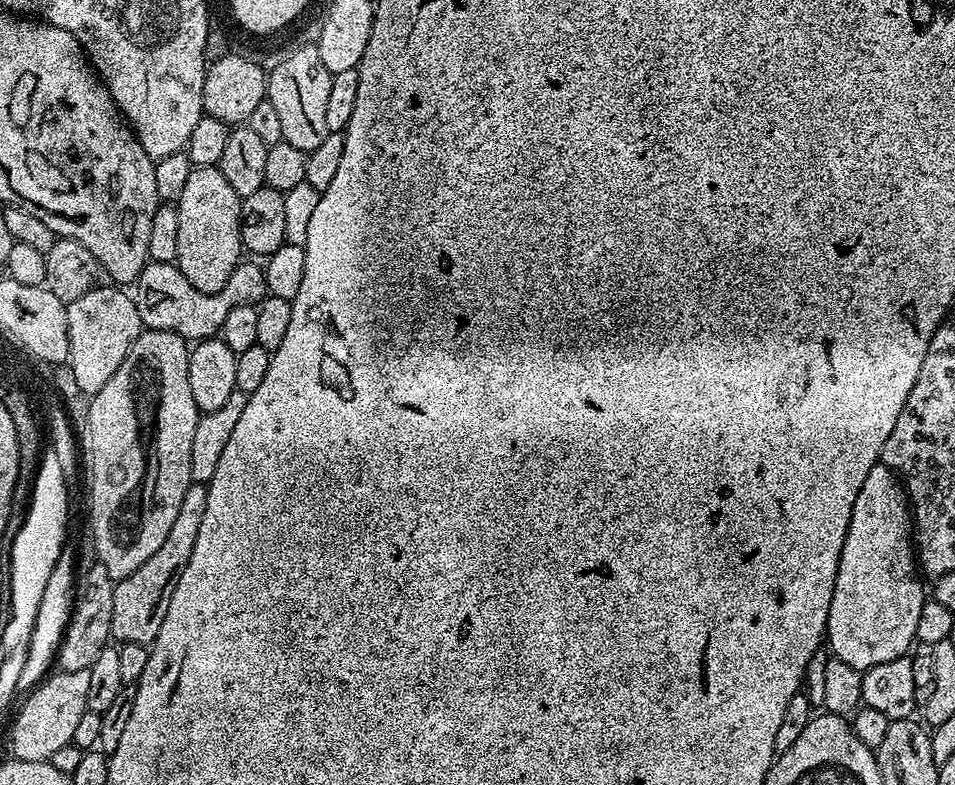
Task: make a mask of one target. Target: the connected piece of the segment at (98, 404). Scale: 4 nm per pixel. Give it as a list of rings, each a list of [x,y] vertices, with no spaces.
[[[170,330],[141,331],[110,382],[91,393],[87,437],[79,438],[78,446],[84,451],[84,476],[92,491],[91,547],[115,581],[134,574],[166,542],[166,534],[170,534],[170,526],[178,518],[182,498],[192,484],[190,449],[202,413],[194,402],[194,390],[190,390],[189,351],[189,341]]]

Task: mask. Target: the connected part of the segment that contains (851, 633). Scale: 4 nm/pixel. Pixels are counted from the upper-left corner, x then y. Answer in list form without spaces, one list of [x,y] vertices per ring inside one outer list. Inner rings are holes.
[[[878,462],[870,474],[866,474],[866,482],[862,482],[862,490],[858,490],[858,498],[854,498],[850,526],[846,530],[838,574],[834,578],[826,633],[831,655],[861,674],[874,666],[882,666],[882,662],[909,655],[908,647],[917,643],[918,618],[926,599],[925,585],[923,588],[919,579],[918,557],[914,551],[914,521],[908,494],[900,483],[900,477]]]

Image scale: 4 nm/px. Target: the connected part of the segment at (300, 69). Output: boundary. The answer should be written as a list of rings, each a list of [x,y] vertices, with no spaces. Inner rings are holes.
[[[309,42],[296,48],[285,60],[280,60],[267,73],[268,95],[274,102],[279,120],[282,121],[282,134],[290,146],[298,146],[303,152],[313,152],[322,146],[328,137],[326,126],[326,101],[330,95],[332,72],[326,70],[322,54],[318,54],[315,43]]]

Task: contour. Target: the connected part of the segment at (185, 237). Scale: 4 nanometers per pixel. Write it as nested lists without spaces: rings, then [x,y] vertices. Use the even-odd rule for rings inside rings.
[[[193,167],[186,186],[182,188],[180,199],[174,207],[178,214],[178,254],[176,267],[186,274],[190,286],[202,290],[202,294],[214,294],[230,282],[230,274],[242,262],[240,242],[240,202],[241,197],[222,178],[219,167]]]

